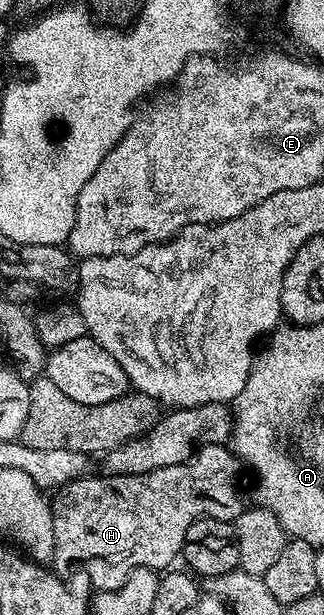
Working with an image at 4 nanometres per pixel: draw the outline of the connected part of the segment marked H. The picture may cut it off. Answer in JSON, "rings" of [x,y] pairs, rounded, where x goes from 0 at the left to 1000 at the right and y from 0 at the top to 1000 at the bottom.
{"rings":[[[645,722],[630,725],[593,746],[574,754],[556,758],[506,758],[488,764],[407,771],[383,774],[373,771],[324,771],[327,774],[287,774],[269,771],[244,779],[222,782],[216,787],[198,789],[194,793],[176,795],[173,805],[160,813],[160,855],[167,857],[167,907],[160,912],[164,928],[176,930],[194,940],[216,940],[225,930],[256,930],[278,941],[281,958],[309,963],[352,963],[364,958],[386,941],[395,940],[407,927],[423,922],[457,922],[478,927],[512,927],[528,922],[525,917],[540,909],[552,909],[556,899],[568,886],[574,886],[574,870],[602,846],[627,846],[636,839],[651,839],[670,846],[719,847],[753,831],[753,818],[747,820],[747,800],[735,795],[735,761],[741,763],[741,750],[719,733],[698,722]]]}

